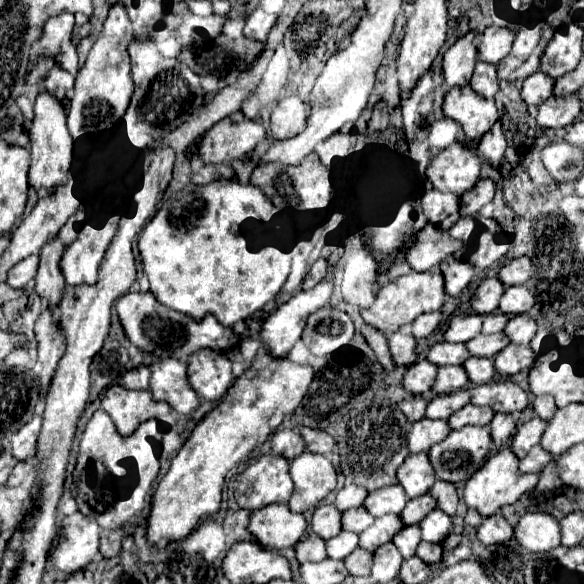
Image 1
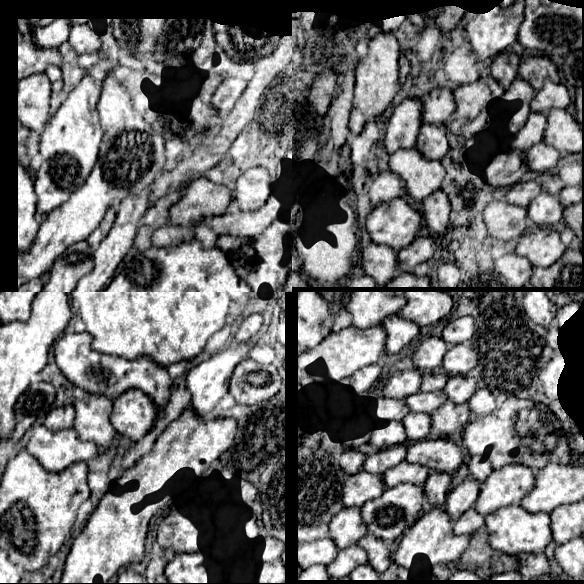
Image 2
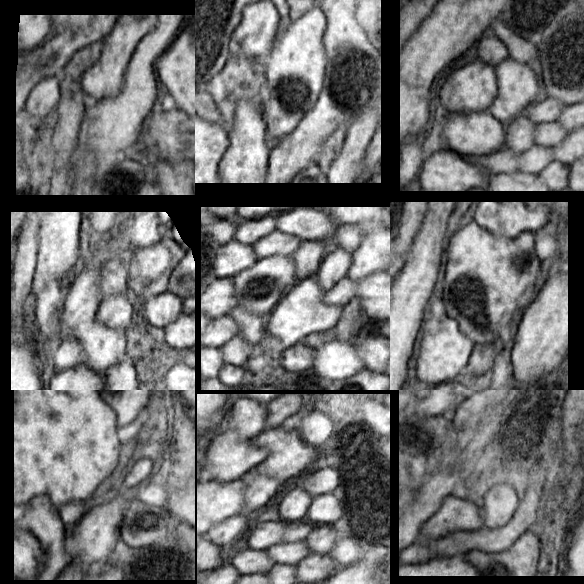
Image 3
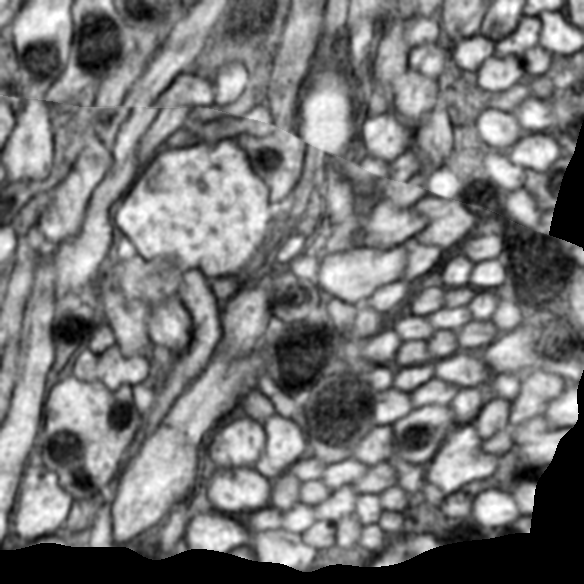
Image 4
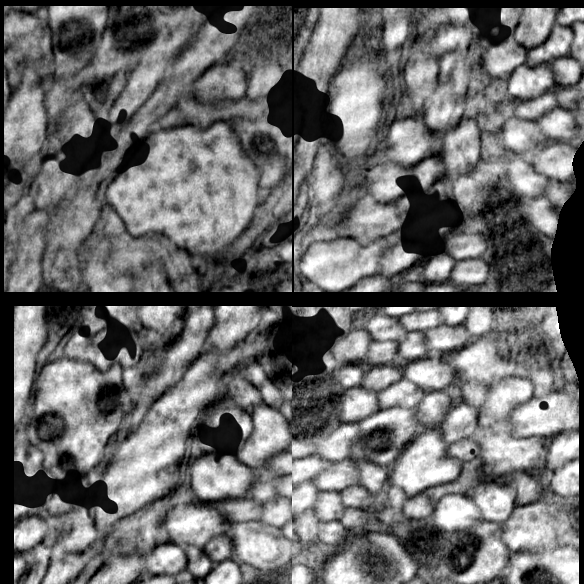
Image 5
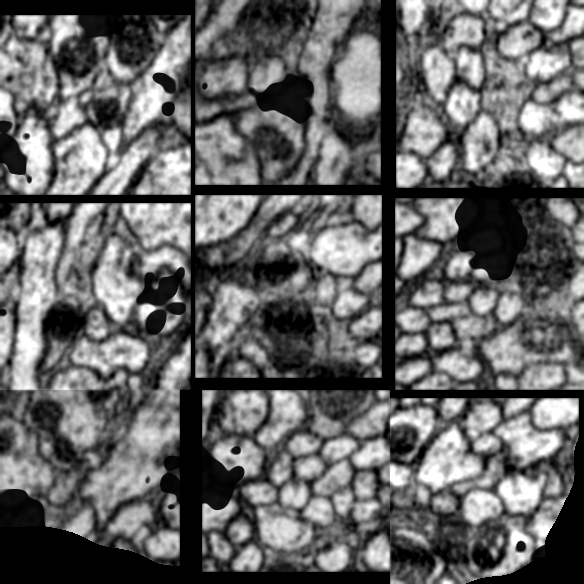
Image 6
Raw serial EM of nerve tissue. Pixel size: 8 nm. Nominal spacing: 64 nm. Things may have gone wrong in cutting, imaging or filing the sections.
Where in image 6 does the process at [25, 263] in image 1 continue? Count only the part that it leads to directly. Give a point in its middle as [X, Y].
[0, 251]

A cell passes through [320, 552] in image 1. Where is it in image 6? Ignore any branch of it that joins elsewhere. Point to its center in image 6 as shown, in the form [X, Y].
[258, 493]

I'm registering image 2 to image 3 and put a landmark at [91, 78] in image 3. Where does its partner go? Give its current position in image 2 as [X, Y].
[4, 299]

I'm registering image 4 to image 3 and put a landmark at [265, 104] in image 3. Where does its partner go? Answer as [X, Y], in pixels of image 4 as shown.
[14, 74]

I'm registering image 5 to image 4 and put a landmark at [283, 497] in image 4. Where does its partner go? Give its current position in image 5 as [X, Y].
[267, 489]

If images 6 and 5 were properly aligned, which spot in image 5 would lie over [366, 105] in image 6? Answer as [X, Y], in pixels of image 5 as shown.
[361, 119]

